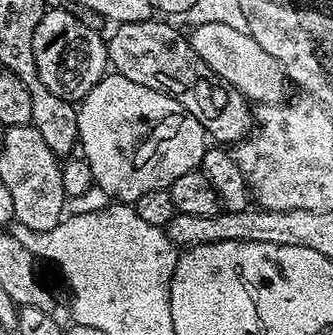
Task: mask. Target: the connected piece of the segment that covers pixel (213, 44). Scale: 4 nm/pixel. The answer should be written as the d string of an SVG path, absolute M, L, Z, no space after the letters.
M210 22L195 25L191 32L188 36L190 45L223 83L256 104L276 104L285 99L288 89L286 71L268 50L261 49L247 31L235 30L224 23Z

